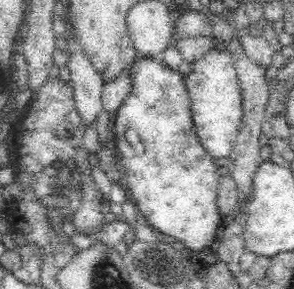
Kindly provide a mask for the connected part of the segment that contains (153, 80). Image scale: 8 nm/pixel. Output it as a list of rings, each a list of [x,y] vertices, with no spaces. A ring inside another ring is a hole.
[[[139,58],[133,64],[134,81],[131,94],[123,101],[114,125],[114,140],[116,150],[119,152],[119,163],[126,171],[122,178],[128,197],[133,198],[135,207],[147,220],[153,230],[161,231],[167,237],[177,239],[185,250],[191,250],[193,255],[205,253],[209,247],[215,248],[220,232],[224,226],[225,218],[217,205],[220,176],[217,175],[215,160],[203,147],[201,139],[197,135],[197,128],[192,116],[192,106],[187,90],[185,89],[183,72],[171,71],[162,63]],[[133,131],[143,147],[141,155],[134,154],[127,133]]]

